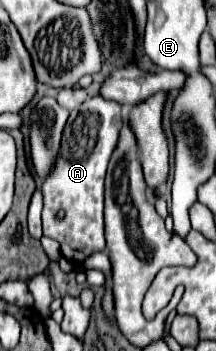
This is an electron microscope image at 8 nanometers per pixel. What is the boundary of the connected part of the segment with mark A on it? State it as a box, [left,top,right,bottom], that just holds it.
[41,96,121,266]

